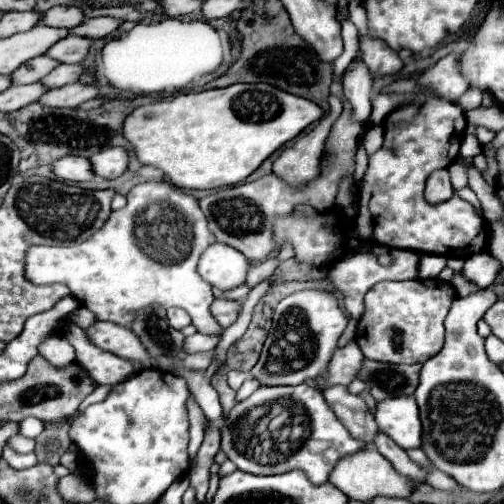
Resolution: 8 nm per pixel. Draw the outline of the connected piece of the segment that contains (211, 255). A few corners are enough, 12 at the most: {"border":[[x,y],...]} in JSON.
{"border":[[225,243],[199,259],[201,277],[223,291],[243,285],[249,261]]}

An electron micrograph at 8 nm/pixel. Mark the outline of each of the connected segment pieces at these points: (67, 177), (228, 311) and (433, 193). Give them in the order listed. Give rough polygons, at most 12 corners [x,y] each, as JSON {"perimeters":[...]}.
{"perimeters":[[[75,155],[55,161],[63,181],[91,181],[91,161]],[[215,299],[211,315],[225,329],[237,319],[237,301]],[[447,169],[433,171],[427,179],[425,199],[443,203],[453,197]]]}

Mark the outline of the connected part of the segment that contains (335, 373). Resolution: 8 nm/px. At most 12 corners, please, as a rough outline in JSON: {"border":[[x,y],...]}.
{"border":[[355,341],[337,349],[319,389],[349,385],[365,357]]}

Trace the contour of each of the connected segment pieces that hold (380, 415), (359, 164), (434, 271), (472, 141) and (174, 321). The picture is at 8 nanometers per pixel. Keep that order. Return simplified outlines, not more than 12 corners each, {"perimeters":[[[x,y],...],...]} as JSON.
{"perimeters":[[[413,397],[385,399],[375,421],[403,449],[419,449]],[[363,147],[356,152],[354,179],[359,185],[368,165],[367,152]],[[421,255],[419,279],[435,279],[445,267],[443,255]],[[465,135],[459,156],[472,158],[483,151],[475,135]],[[179,307],[167,309],[171,327],[187,327],[191,317]]]}

